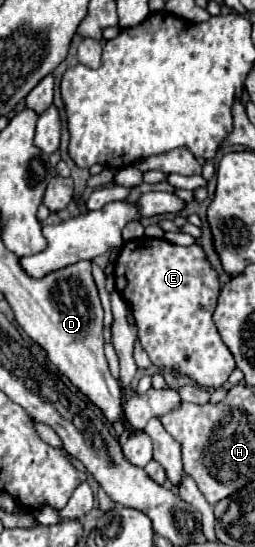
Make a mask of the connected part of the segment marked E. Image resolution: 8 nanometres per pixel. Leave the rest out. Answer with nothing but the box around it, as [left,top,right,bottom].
[115,237,235,387]

